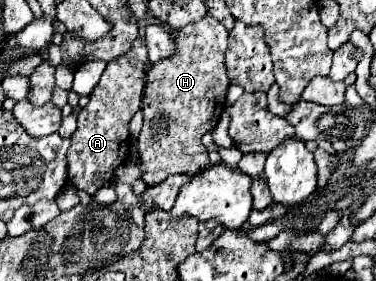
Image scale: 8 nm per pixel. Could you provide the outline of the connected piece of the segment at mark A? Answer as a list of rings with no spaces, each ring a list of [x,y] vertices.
[[[136,38],[132,48],[122,54],[120,58],[114,58],[112,62],[108,62],[106,70],[102,72],[100,82],[96,84],[96,88],[90,94],[90,102],[80,110],[78,114],[78,128],[76,132],[70,136],[72,144],[68,148],[68,178],[72,180],[72,184],[88,194],[98,192],[100,188],[106,188],[112,184],[112,176],[114,170],[126,160],[128,156],[128,122],[130,118],[140,110],[140,100],[142,100],[142,88],[144,88],[144,66],[148,64],[148,50],[146,50],[146,42],[144,38]]]

